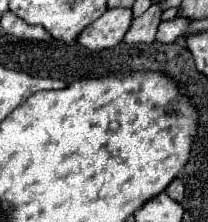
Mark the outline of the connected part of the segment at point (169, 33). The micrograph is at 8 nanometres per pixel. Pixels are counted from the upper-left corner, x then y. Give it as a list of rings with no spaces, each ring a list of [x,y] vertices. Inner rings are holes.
[[[176,17],[176,19],[170,19],[170,21],[164,21],[156,33],[156,41],[160,43],[172,43],[176,41],[180,35],[184,35],[184,31],[188,29],[188,21],[182,19],[182,17]]]

